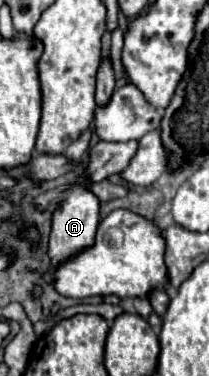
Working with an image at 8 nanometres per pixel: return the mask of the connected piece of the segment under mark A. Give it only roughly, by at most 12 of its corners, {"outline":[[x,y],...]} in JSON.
{"outline":[[67,190],[53,214],[49,266],[95,244],[99,200]]}

